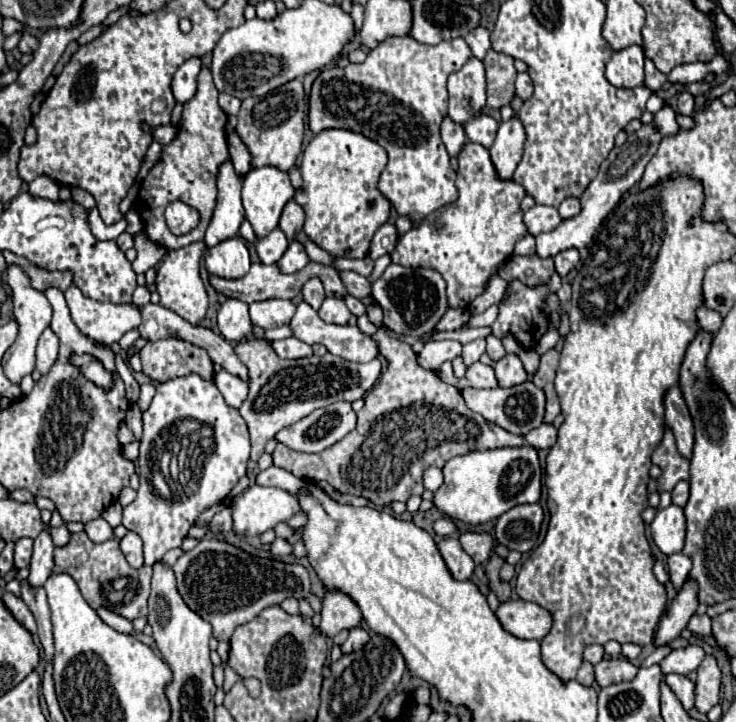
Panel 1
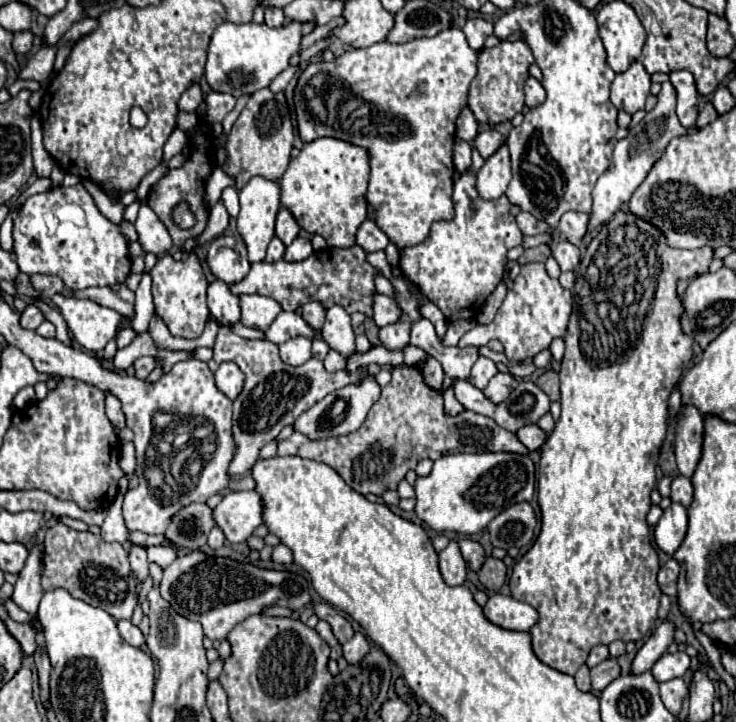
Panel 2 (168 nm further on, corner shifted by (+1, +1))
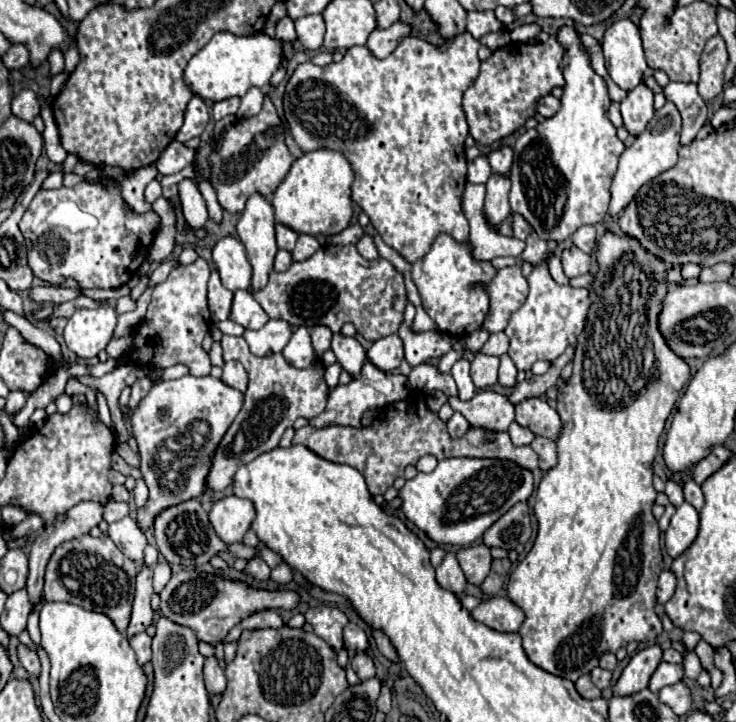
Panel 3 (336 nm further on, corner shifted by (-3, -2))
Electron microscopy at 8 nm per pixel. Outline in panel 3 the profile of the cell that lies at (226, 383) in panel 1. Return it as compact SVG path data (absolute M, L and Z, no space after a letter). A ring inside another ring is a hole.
M228 361L224 365L224 373L222 373L222 381L234 389L238 389L240 393L246 391L246 385L248 385L248 373L246 369L242 367L242 363L238 361Z

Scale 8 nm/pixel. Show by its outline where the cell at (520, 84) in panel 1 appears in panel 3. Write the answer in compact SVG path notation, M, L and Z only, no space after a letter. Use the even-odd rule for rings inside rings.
M544 95L538 101L538 113L542 117L552 117L558 111L558 107L560 107L560 101L554 95Z

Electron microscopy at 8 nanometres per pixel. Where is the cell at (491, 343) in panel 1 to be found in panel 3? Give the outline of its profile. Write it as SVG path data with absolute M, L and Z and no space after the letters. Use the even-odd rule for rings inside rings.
M494 333L494 335L490 335L490 339L484 343L484 347L482 347L482 353L486 353L486 355L496 355L496 357L500 357L500 355L504 355L508 351L508 337L504 335L504 333Z

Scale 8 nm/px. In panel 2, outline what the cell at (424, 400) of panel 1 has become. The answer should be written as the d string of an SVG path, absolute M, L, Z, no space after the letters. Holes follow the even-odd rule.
M396 366L392 370L392 380L382 388L380 400L370 408L366 422L356 432L324 440L310 440L308 436L294 432L278 444L278 454L324 462L332 466L356 492L364 496L382 496L386 490L396 490L406 472L422 458L440 458L458 452L530 452L514 432L504 430L492 418L470 410L464 410L458 416L448 416L442 402L442 392L428 388L418 368Z

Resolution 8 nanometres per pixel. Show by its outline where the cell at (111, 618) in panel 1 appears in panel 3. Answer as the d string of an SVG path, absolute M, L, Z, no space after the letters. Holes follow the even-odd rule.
M136 633L130 637L130 647L136 651L138 663L144 665L146 661L150 661L150 637L146 633Z

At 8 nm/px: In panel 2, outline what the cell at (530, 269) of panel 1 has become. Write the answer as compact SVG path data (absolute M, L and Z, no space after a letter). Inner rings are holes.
M540 244L540 246L534 246L534 248L528 248L524 250L524 254L520 256L520 264L528 264L528 262L546 262L546 258L550 256L550 248L546 244Z

